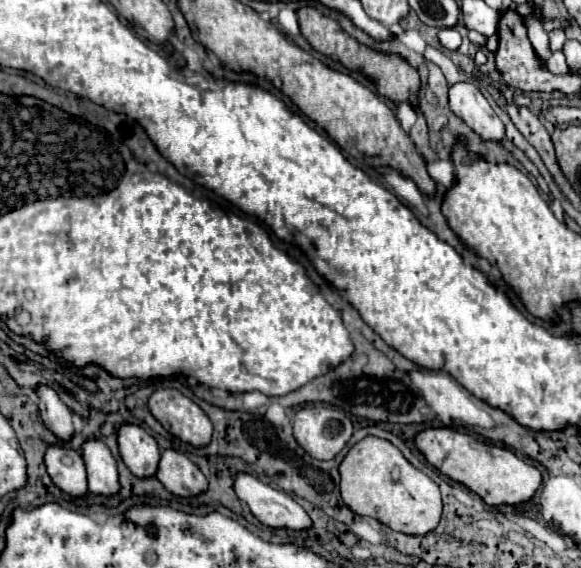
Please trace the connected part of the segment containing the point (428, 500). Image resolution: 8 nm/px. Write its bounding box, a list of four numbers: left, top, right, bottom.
[339,437,441,535]

